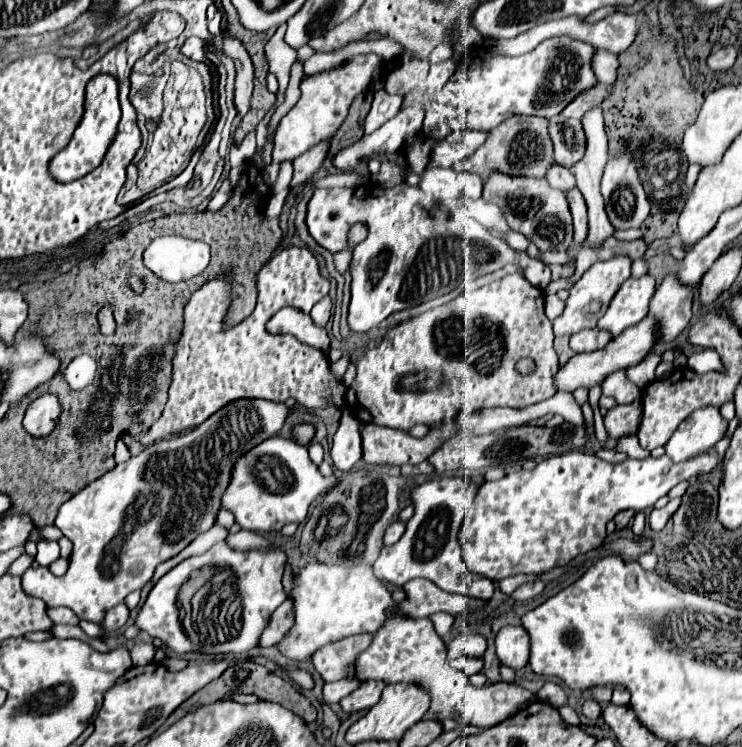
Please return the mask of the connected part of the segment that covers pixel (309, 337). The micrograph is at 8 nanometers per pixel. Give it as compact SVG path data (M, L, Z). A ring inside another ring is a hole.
M281 308L265 326L269 334L291 334L307 346L313 346L321 352L329 350L329 336L325 328L313 324L309 314L303 314L295 308Z

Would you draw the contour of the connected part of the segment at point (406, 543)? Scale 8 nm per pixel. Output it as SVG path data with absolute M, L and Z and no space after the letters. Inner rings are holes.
M437 478L417 486L411 494L415 514L407 522L407 530L401 540L393 546L383 546L377 562L373 564L375 576L395 586L403 586L413 578L427 578L445 592L469 596L475 600L489 600L493 596L495 584L485 576L477 576L465 568L457 542L461 520L465 510L471 506L477 488L479 486L467 484L463 478Z

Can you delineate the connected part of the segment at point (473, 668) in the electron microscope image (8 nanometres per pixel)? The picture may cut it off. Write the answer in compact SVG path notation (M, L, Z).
M463 655L455 660L454 665L457 670L462 671L466 676L471 676L471 674L481 672L481 668L483 668L483 659Z

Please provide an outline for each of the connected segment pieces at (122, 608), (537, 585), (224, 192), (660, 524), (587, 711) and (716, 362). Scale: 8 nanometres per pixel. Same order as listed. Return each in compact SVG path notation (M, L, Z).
M119 604L115 608L111 608L111 612L105 614L103 622L99 624L103 634L113 634L113 632L119 632L125 624L127 624L127 618L129 618L129 610L125 604Z
M535 580L535 582L531 582L531 584L523 584L523 586L519 586L519 588L511 594L511 598L519 600L519 602L523 602L523 600L531 600L531 598L535 598L539 592L543 592L543 588L545 588L545 582Z
M227 176L227 178L223 180L217 192L213 194L213 198L209 200L209 206L207 206L207 210L219 210L219 208L221 208L221 206L223 206L223 204L225 204L225 202L227 202L229 199L230 190L229 176Z
M673 498L665 508L661 508L661 510L653 510L651 512L651 516L649 516L649 526L655 530L655 532L659 532L661 528L665 528L665 524L669 522L669 518L673 516L673 512L679 508L679 504L681 504L681 498Z
M587 700L587 702L583 704L583 714L585 714L585 718L589 718L591 722L595 722L595 720L601 716L601 706L599 706L599 702Z
M706 349L688 357L687 366L699 374L709 371L723 371L723 365L717 352Z

